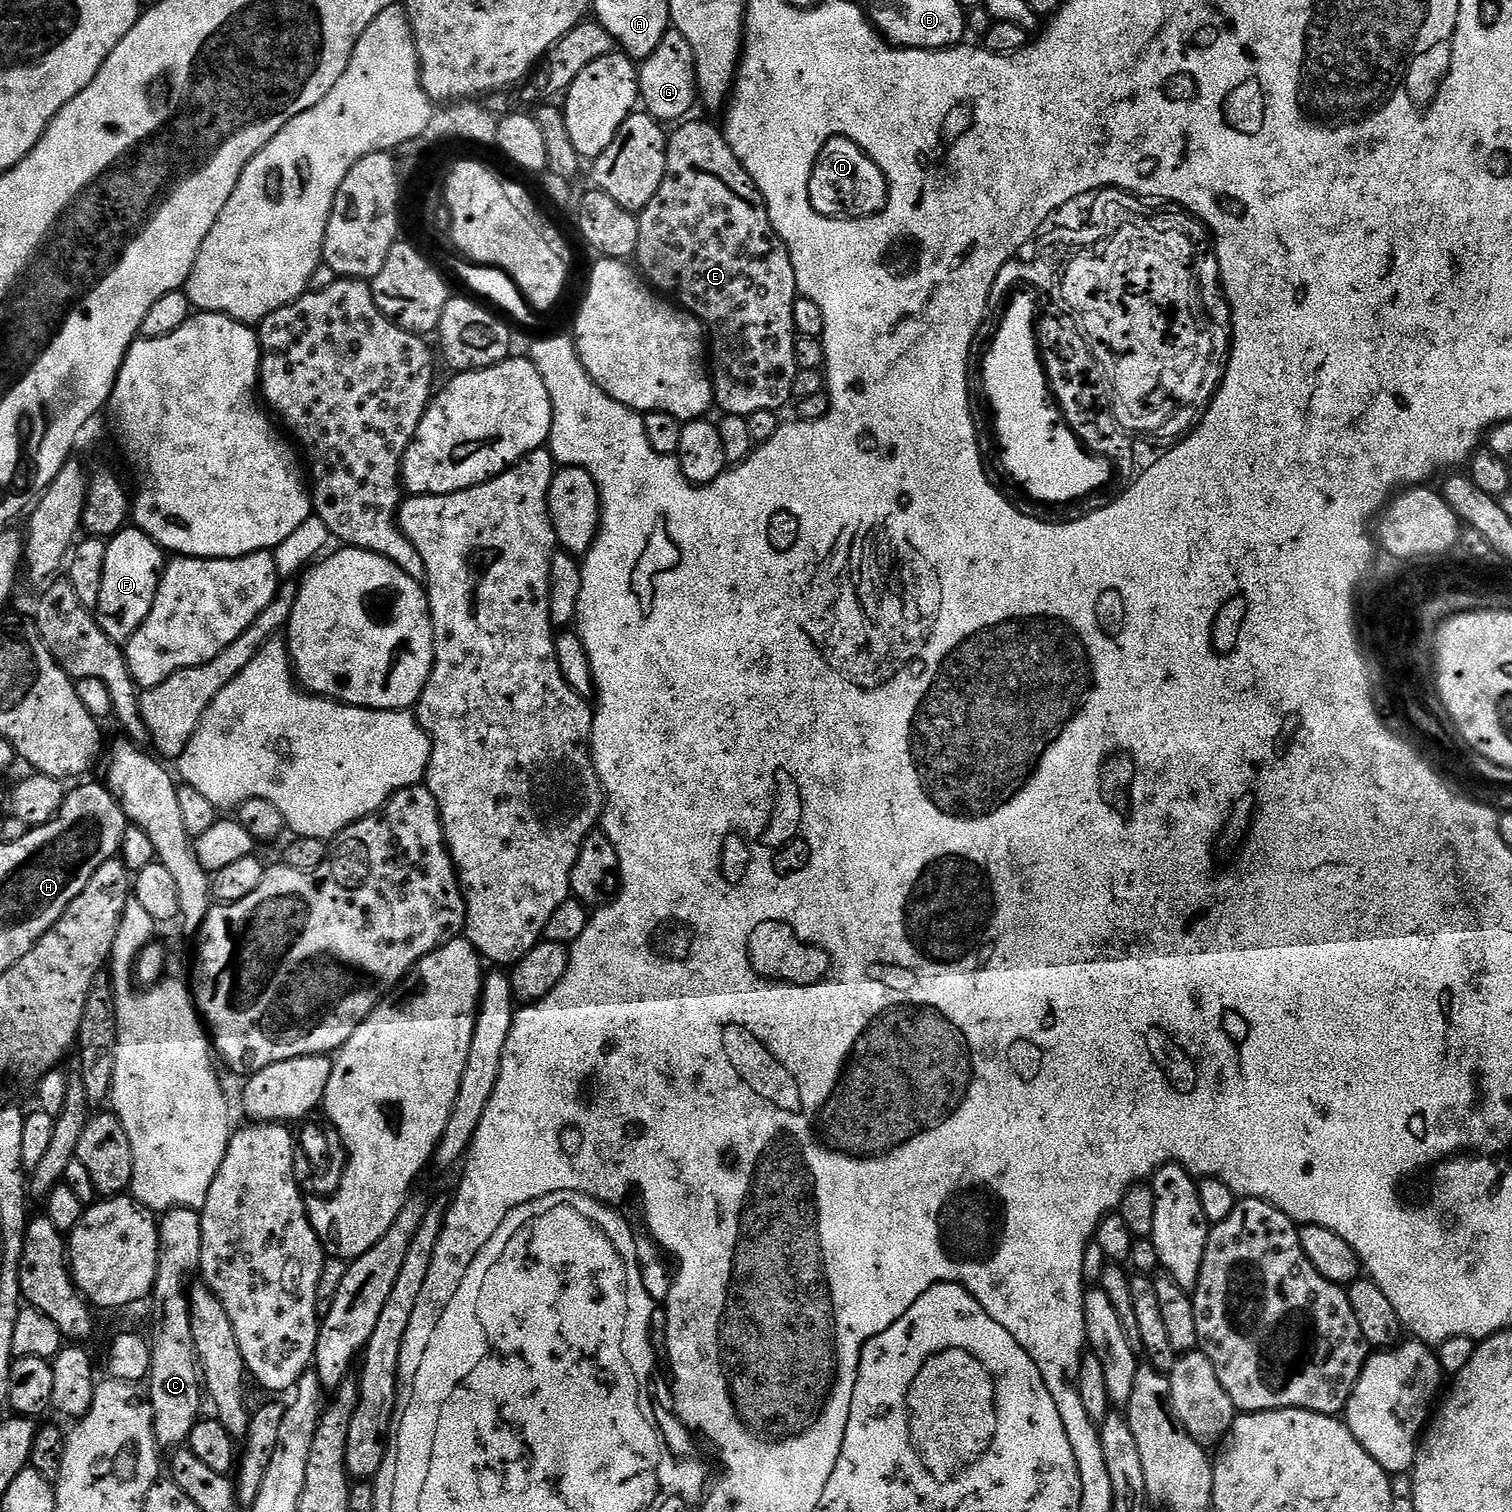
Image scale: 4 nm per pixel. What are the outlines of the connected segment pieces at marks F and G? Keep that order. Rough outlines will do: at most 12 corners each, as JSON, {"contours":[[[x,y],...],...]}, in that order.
{"contours":[[[135,526],[106,543],[94,615],[127,642],[158,594],[165,549]],[[669,30],[639,65],[639,103],[661,122],[697,107],[694,50]]]}

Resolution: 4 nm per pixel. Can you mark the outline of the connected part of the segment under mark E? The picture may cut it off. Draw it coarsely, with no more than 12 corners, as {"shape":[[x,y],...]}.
{"shape":[[723,131],[668,137],[635,263],[710,337],[714,404],[779,413],[788,248]]}

